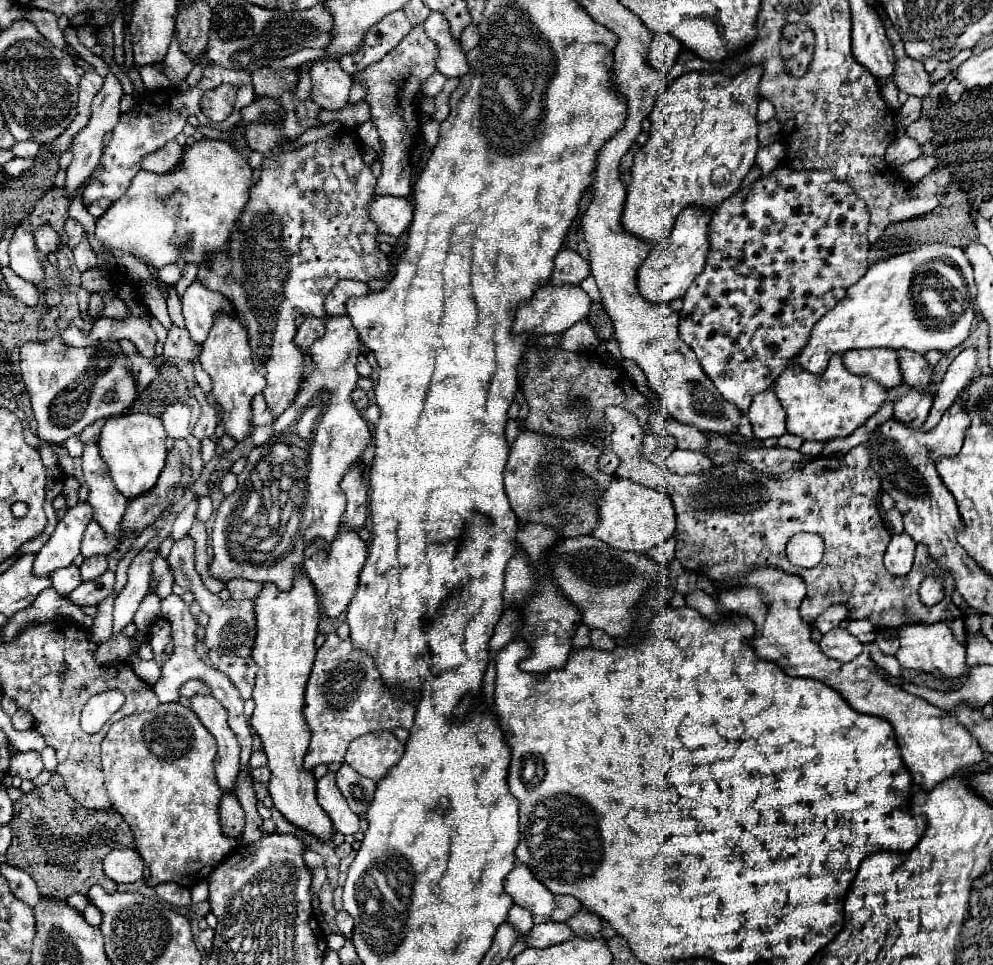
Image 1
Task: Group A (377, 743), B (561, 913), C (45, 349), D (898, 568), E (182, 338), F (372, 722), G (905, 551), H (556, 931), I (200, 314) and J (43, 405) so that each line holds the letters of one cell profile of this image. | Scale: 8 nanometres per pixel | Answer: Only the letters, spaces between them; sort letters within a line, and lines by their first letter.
A
B
C J
D G
E
F
H
I

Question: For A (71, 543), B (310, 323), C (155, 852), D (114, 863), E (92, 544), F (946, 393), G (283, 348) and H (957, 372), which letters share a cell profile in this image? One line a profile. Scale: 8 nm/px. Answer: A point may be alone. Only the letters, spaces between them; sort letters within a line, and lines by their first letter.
A
B
C
D
E
F H
G

